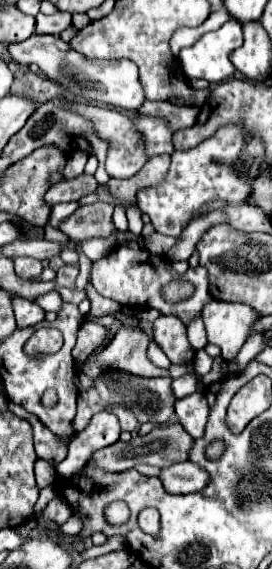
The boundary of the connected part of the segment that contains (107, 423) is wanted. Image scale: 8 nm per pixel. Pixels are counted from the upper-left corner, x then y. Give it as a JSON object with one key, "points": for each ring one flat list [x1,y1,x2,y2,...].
{"points":[[99,412,91,418,87,430,79,432,68,447,67,458,55,466,59,478,71,478,75,472,79,472,91,454,99,448,111,446,119,440,121,428,119,420,111,412]]}

